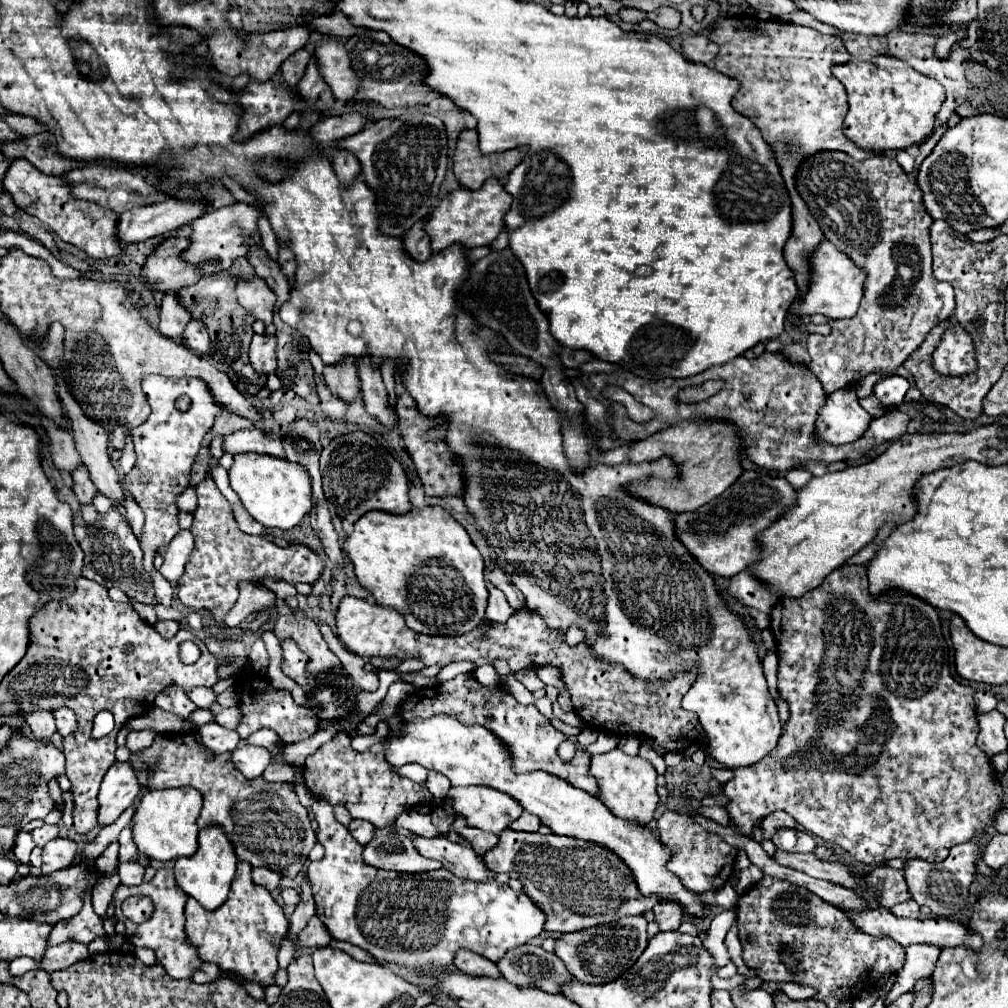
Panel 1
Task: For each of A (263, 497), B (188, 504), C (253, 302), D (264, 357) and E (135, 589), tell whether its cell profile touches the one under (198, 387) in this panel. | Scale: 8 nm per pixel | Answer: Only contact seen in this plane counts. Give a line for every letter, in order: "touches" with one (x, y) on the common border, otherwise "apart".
A: apart
B: touches (178, 495)
C: apart
D: apart
E: touches (147, 572)

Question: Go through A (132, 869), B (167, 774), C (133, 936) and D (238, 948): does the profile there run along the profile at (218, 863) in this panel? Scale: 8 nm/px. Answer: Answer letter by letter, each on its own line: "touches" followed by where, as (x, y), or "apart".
A: apart
B: touches (227, 836)
C: touches (177, 883)
D: touches (225, 899)

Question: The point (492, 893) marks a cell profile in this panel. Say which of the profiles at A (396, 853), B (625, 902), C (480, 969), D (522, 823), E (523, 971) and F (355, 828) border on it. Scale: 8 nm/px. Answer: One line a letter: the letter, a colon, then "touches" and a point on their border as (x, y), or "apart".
A: touches (391, 869)
B: touches (538, 907)
C: touches (473, 952)
D: apart
E: touches (512, 948)
F: touches (355, 837)

